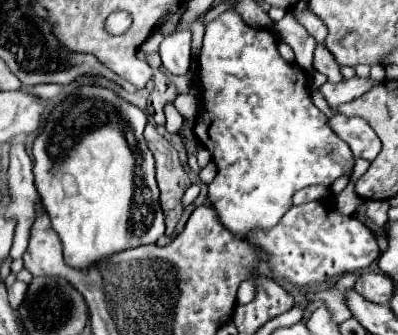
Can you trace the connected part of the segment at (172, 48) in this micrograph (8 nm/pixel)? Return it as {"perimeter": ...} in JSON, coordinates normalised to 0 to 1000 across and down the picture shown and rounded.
{"perimeter":[[[465,87],[415,110],[399,140],[399,158],[425,218],[465,224],[480,194],[480,93]]]}

